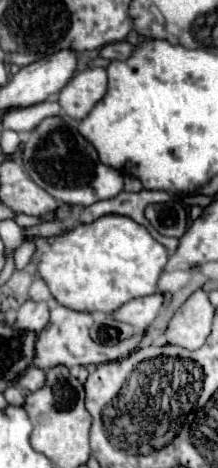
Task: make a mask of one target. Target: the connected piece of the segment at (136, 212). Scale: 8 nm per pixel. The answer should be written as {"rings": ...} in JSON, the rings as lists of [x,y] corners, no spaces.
{"rings":[[[142,190],[142,192],[120,192],[114,198],[102,200],[102,202],[94,202],[92,206],[84,208],[78,222],[80,224],[90,224],[94,220],[98,220],[100,216],[106,214],[120,214],[120,216],[128,216],[134,222],[146,226],[148,230],[152,230],[152,226],[146,222],[144,218],[144,208],[148,204],[154,202],[168,202],[168,200],[176,200],[176,196],[168,194],[168,192],[154,192],[154,190]]]}

